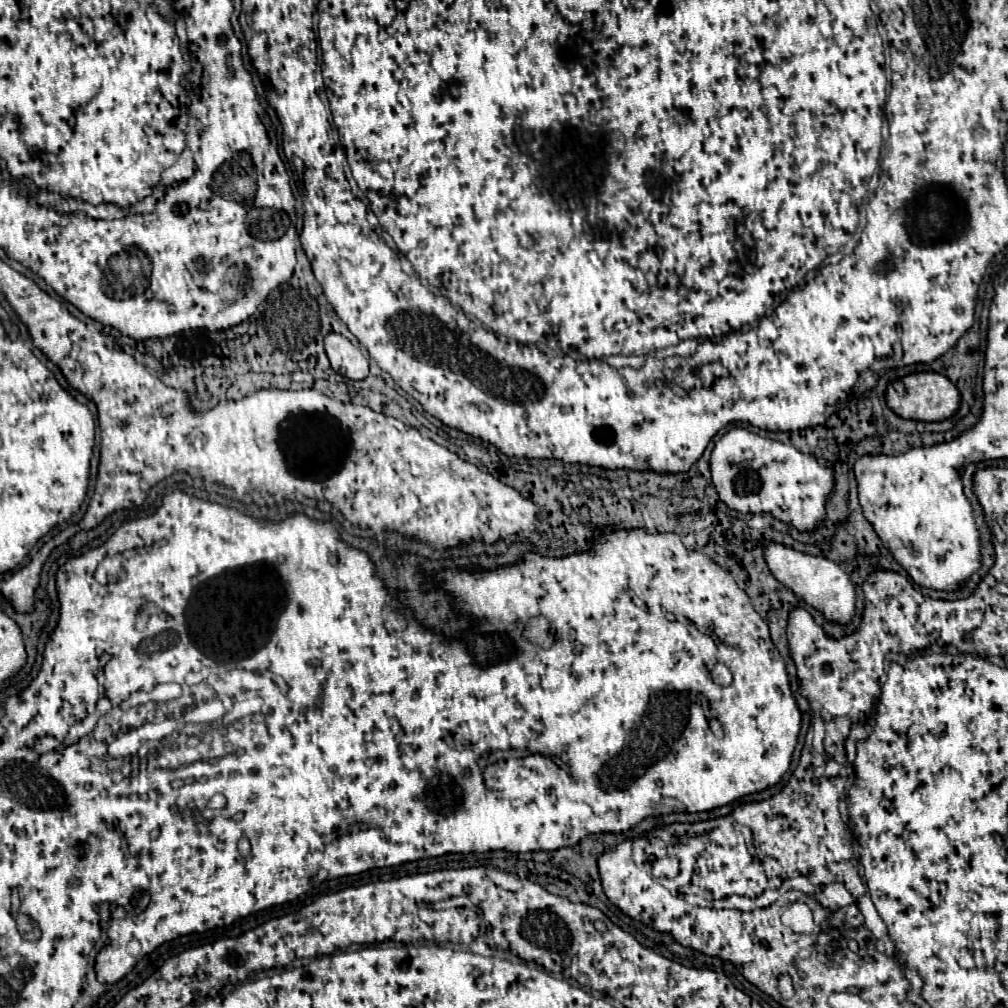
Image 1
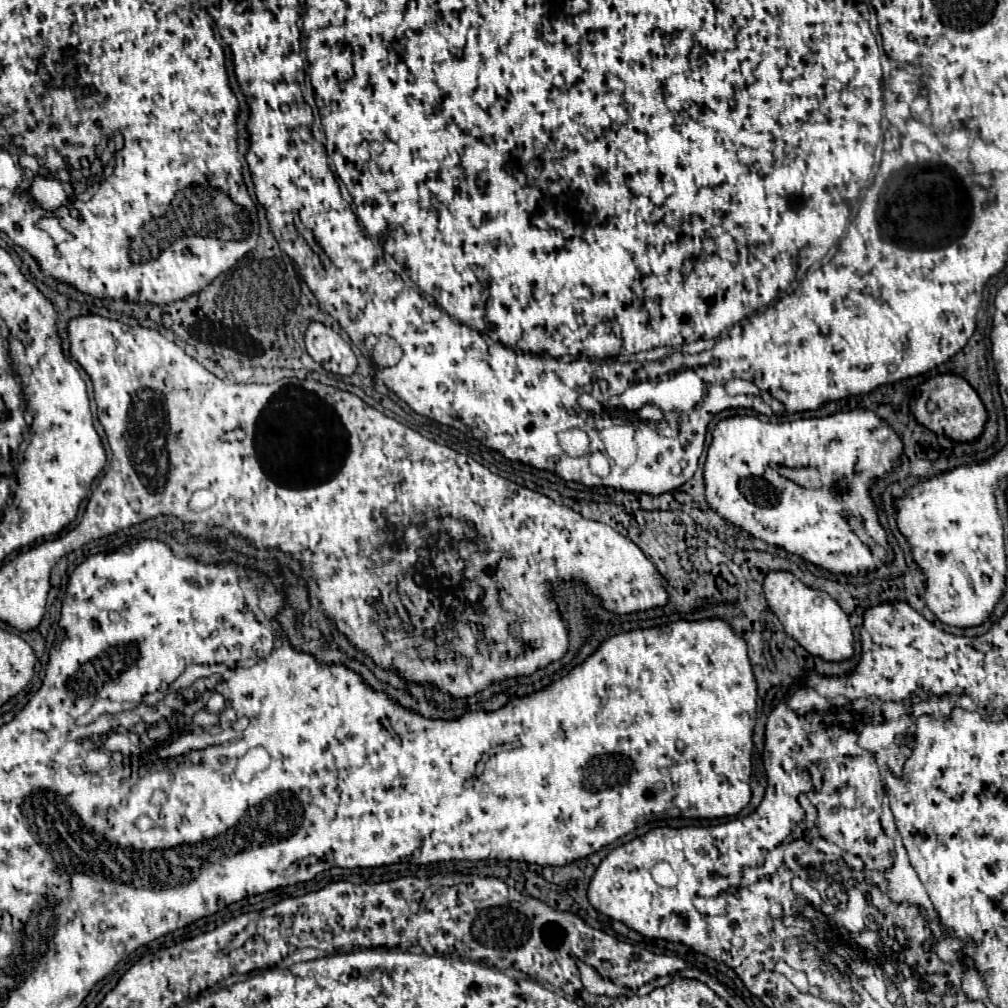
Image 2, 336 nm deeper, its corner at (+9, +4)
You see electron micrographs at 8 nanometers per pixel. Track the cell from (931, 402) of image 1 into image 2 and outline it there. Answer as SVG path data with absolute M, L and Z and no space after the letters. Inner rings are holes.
M940 374L928 378L920 384L910 400L910 410L914 418L924 424L934 434L946 436L956 442L972 442L976 440L986 424L986 408L974 388L956 374Z

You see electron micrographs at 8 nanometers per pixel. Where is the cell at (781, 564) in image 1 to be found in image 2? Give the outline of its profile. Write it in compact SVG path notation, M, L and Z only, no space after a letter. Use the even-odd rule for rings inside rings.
M772 570L764 578L764 594L766 594L770 610L778 616L784 630L798 644L802 644L810 654L822 656L824 660L832 660L832 662L840 662L840 660L846 660L852 656L854 636L850 630L848 616L828 592L816 590L816 588L804 584L792 572Z

